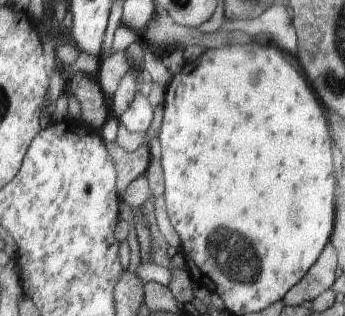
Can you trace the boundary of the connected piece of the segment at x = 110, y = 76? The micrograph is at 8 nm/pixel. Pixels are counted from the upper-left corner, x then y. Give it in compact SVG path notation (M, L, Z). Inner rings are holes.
M116 51L109 57L100 60L95 77L102 90L108 96L113 96L125 74L130 70L132 70L132 66L126 52Z

